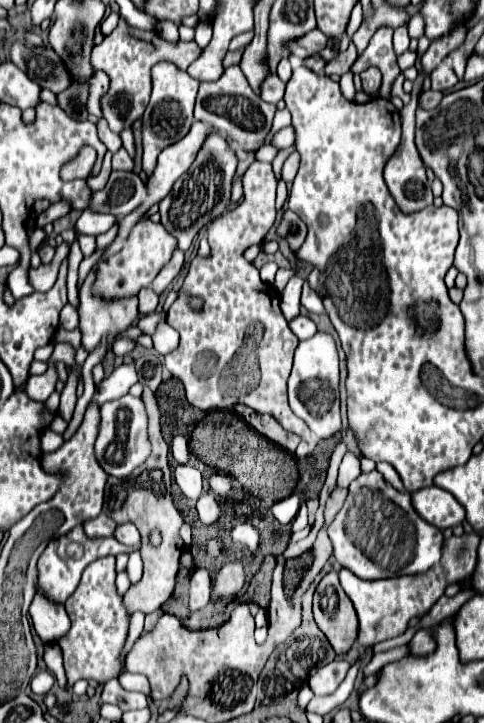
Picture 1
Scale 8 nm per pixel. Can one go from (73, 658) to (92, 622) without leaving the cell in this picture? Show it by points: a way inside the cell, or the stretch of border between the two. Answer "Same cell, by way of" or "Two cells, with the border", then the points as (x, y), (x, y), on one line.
Same cell, by way of (72, 636)

